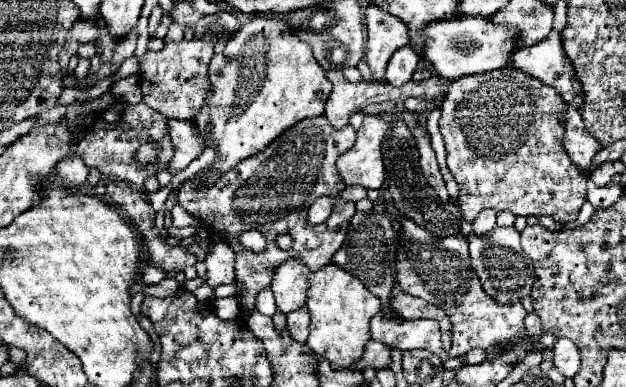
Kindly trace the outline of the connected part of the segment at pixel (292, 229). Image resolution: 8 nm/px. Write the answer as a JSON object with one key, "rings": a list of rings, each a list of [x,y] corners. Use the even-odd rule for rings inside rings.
{"rings":[[[316,116],[316,118],[306,118],[302,122],[298,122],[296,126],[292,126],[290,130],[286,130],[282,136],[278,136],[266,150],[262,150],[260,154],[246,158],[244,162],[240,162],[234,170],[226,172],[214,186],[210,188],[194,188],[192,184],[182,184],[180,194],[178,194],[178,204],[188,210],[190,214],[194,214],[198,220],[202,220],[204,224],[208,224],[208,230],[222,230],[226,232],[228,244],[234,248],[236,252],[236,286],[240,288],[240,306],[242,308],[250,308],[254,310],[254,302],[256,302],[256,294],[270,286],[274,270],[280,262],[288,260],[288,258],[300,258],[312,272],[320,270],[322,266],[330,264],[332,254],[342,246],[344,238],[346,238],[346,230],[348,230],[348,222],[352,220],[352,214],[356,214],[354,202],[342,200],[340,192],[346,188],[346,184],[342,182],[342,178],[338,178],[336,172],[336,158],[340,154],[344,154],[352,144],[356,142],[356,130],[352,126],[344,126],[342,130],[334,130],[330,126],[330,122],[324,116]],[[320,196],[330,196],[334,198],[334,210],[330,214],[330,218],[324,224],[318,226],[308,226],[306,222],[306,212],[308,208],[314,204],[316,198]],[[244,230],[258,230],[266,236],[268,240],[268,252],[250,252],[246,250],[240,242],[238,236]],[[280,234],[290,234],[292,236],[292,246],[290,250],[280,250],[276,246],[276,238]]]}

